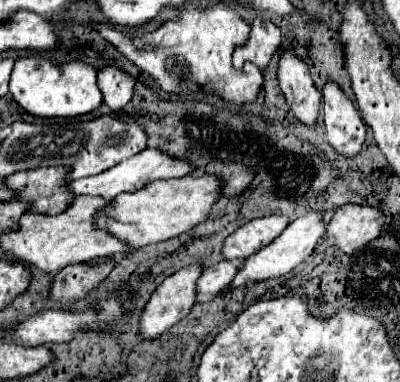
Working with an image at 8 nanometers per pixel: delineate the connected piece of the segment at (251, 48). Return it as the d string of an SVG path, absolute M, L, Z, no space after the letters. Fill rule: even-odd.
M258 15L252 21L250 39L244 47L236 49L232 62L236 69L242 69L246 61L252 61L262 71L270 65L272 57L280 47L280 29L266 15Z

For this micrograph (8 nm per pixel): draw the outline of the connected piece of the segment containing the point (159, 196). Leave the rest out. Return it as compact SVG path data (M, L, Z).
M186 175L180 179L158 179L134 193L120 193L104 211L98 211L94 215L94 223L98 229L104 229L106 233L112 233L124 241L130 249L140 249L150 243L172 239L202 223L208 217L210 207L216 203L218 195L220 181L216 177Z

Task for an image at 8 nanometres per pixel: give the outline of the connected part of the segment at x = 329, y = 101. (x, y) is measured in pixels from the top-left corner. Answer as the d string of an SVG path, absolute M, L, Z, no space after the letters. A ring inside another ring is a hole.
M326 83L322 95L326 141L342 157L356 157L366 139L366 125L362 123L360 113L336 83Z

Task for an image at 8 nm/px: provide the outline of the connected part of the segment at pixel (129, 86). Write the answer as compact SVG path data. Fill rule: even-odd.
M106 67L98 71L98 85L102 93L102 103L108 105L112 113L118 113L132 99L134 77L116 67Z

